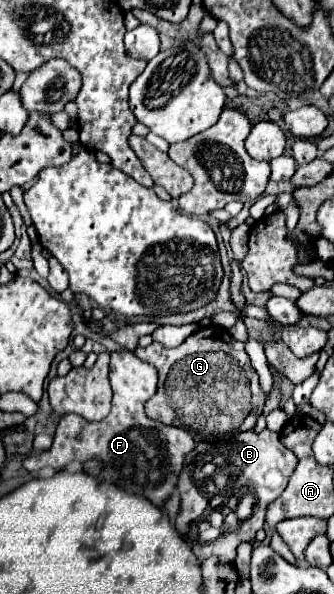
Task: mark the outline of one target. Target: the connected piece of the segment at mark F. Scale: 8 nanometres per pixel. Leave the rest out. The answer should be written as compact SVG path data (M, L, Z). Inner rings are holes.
M129 351L111 353L109 381L113 387L113 407L111 413L97 423L85 421L77 415L65 415L53 437L49 451L33 453L23 461L23 467L29 473L39 473L43 467L63 471L69 463L79 461L99 461L103 463L101 477L115 483L127 493L141 495L153 505L163 509L165 501L177 491L179 473L185 465L185 457L195 449L193 437L173 425L163 425L145 415L145 403L157 391L157 369Z

